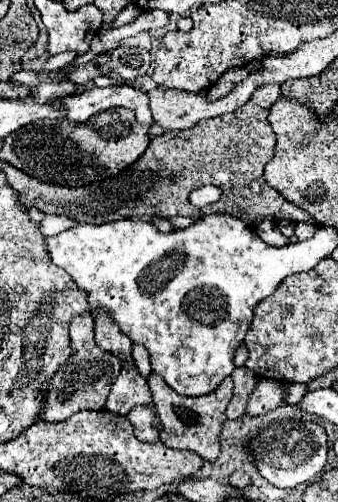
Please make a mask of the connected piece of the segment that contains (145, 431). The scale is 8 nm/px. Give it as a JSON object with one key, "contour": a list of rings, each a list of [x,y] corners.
{"contour":[[[135,406],[129,414],[127,414],[129,422],[135,428],[135,436],[141,442],[157,442],[161,430],[157,430],[153,426],[153,420],[157,418],[157,412],[153,406]]]}

